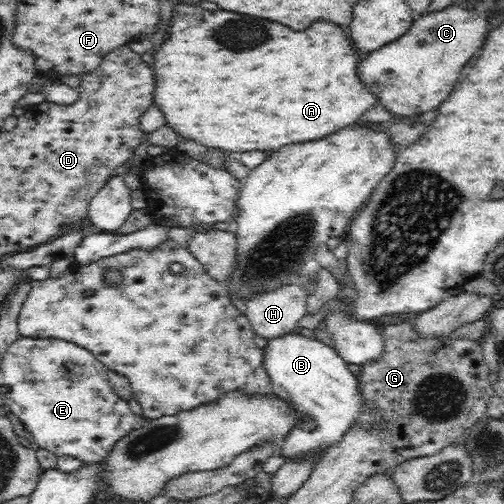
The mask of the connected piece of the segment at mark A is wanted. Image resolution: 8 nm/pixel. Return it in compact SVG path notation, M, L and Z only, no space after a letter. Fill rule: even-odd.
M180 2L173 8L167 36L168 38L156 48L154 55L155 63L152 67L154 76L156 76L154 92L152 92L154 104L164 112L166 122L168 122L166 126L174 128L180 136L196 140L198 144L204 144L204 146L216 146L220 150L240 150L240 152L262 150L266 154L271 154L281 149L280 146L284 146L284 144L308 142L308 140L317 141L328 134L334 134L336 130L344 129L344 126L351 126L378 102L378 97L366 88L366 83L362 83L362 79L358 78L358 60L356 60L354 44L350 39L350 31L342 26L336 26L332 22L326 22L326 20L314 22L314 26L310 26L308 30L294 32L280 22L262 20L262 18L254 18L248 14L236 14L236 12L226 12L226 10L206 10L200 6L194 6L194 4Z

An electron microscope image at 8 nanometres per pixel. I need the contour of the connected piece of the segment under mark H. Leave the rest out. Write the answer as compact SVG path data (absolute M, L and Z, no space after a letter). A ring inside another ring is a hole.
M292 282L289 285L264 291L249 298L245 302L246 311L244 313L252 327L254 327L255 334L269 341L270 339L292 333L295 330L299 324L298 320L308 313L306 310L307 298L307 290L303 288L303 284Z

